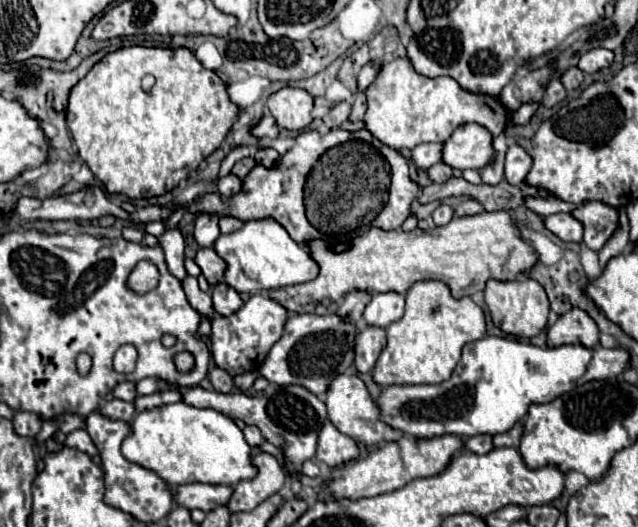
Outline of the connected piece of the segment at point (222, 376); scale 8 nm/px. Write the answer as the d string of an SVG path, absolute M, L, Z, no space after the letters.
M214 367L214 369L208 373L208 377L210 377L210 383L212 383L214 391L218 391L218 393L230 393L232 387L234 387L232 377L230 377L226 371L222 371L220 367Z

